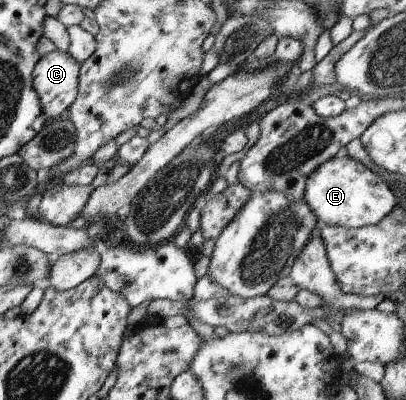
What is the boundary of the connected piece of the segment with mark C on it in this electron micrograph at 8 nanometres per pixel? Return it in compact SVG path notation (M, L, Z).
M57 49L41 55L41 58L35 62L31 72L32 86L47 120L61 116L61 112L73 104L77 92L79 67L80 65L67 52L60 52Z

